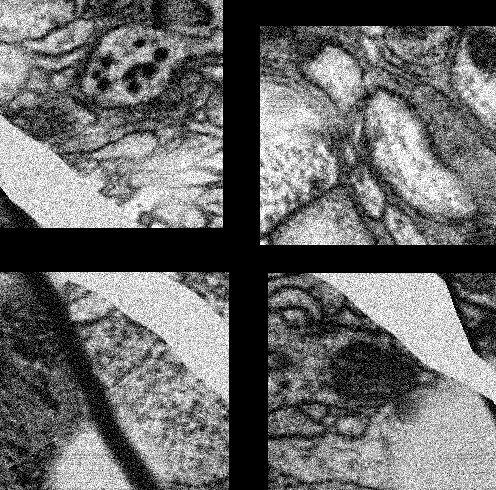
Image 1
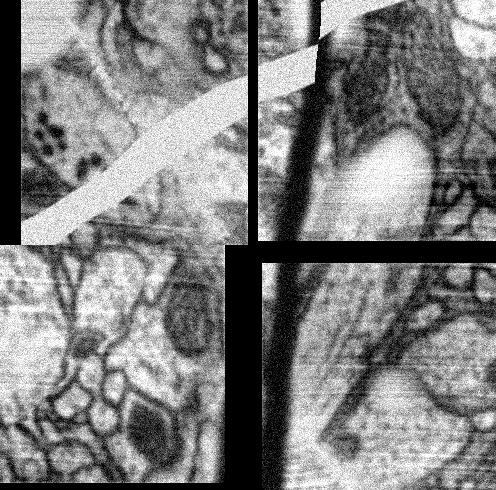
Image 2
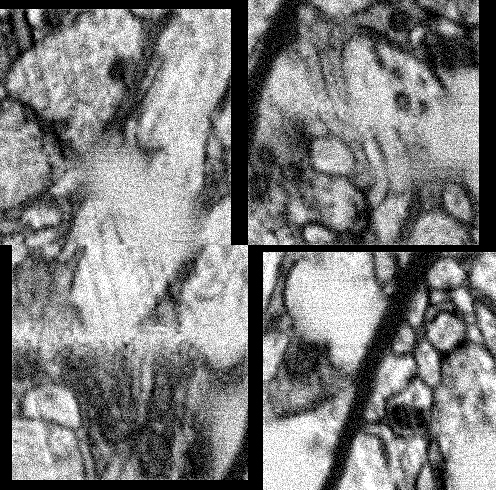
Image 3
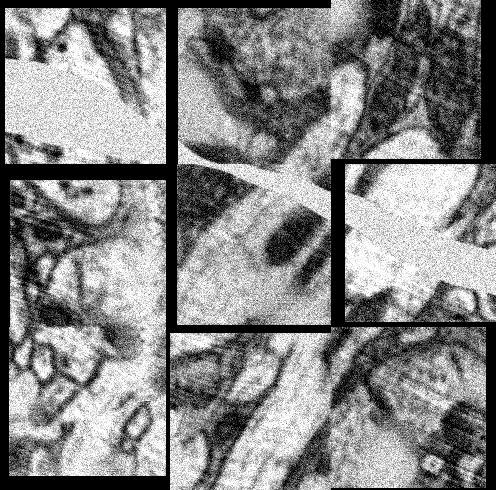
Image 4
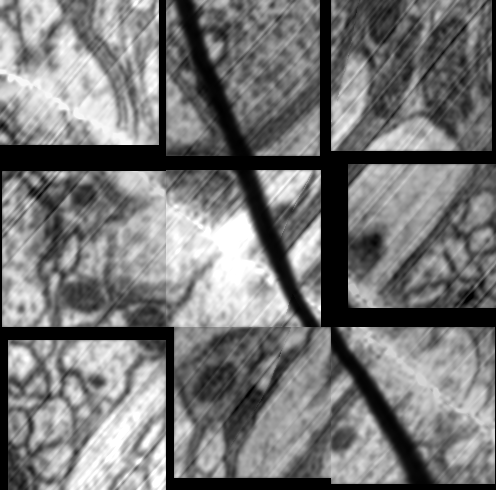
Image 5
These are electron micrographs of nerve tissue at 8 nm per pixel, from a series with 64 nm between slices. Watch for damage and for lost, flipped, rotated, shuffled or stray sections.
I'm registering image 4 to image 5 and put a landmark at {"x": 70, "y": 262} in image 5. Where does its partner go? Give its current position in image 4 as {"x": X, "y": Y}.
{"x": 42, "y": 286}

